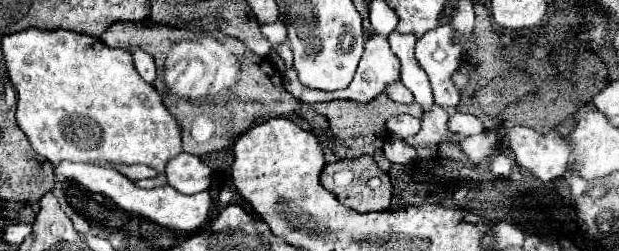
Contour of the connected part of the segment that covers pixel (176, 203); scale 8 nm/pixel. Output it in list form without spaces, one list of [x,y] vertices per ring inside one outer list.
[[[62,161],[56,165],[54,169],[56,175],[64,175],[66,179],[78,181],[82,183],[86,189],[90,189],[92,193],[102,193],[106,197],[110,197],[120,209],[142,215],[162,227],[168,227],[172,231],[194,231],[198,229],[210,211],[210,195],[208,191],[204,193],[194,193],[194,195],[182,195],[178,191],[174,191],[172,187],[156,187],[156,189],[142,189],[138,187],[134,181],[126,179],[126,175],[122,175],[120,171],[112,169],[112,167],[104,167],[104,165],[92,165],[92,163],[70,163],[70,161]]]

